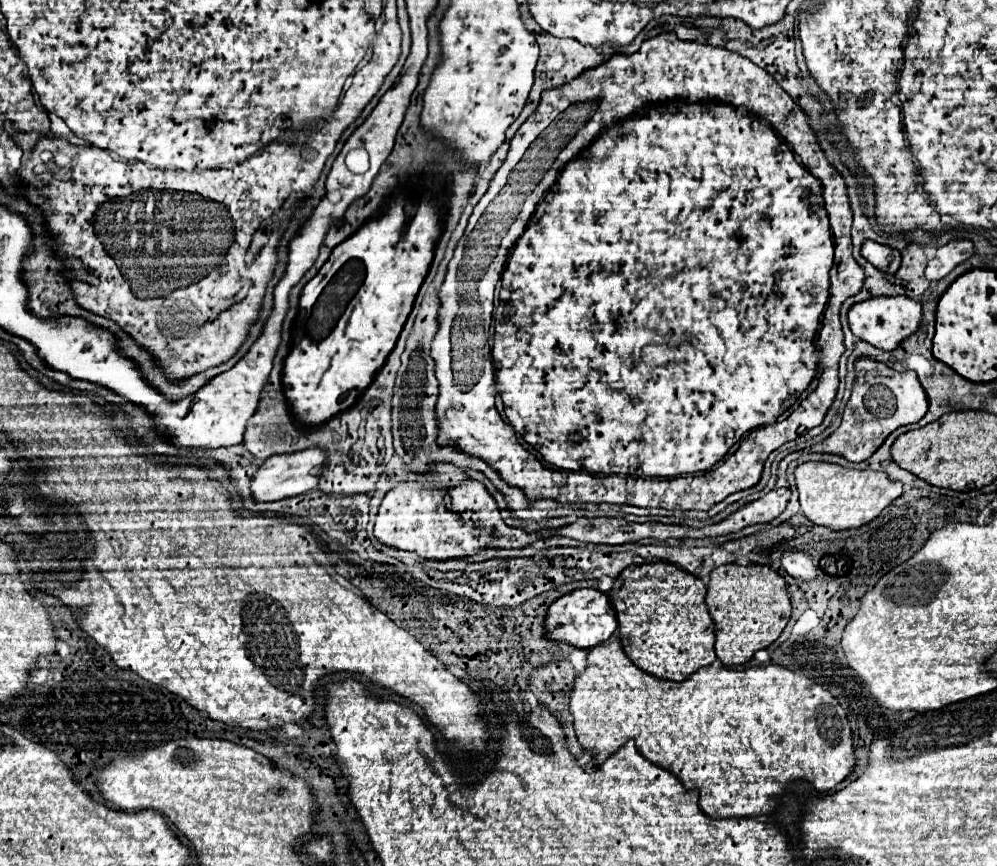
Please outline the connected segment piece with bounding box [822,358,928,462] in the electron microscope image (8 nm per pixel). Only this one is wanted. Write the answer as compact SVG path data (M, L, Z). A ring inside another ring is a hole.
M856 360L856 380L852 396L844 408L840 428L822 442L826 454L844 456L848 462L864 462L888 438L890 432L904 424L918 422L928 410L928 398L918 382L916 372L896 372L882 362Z

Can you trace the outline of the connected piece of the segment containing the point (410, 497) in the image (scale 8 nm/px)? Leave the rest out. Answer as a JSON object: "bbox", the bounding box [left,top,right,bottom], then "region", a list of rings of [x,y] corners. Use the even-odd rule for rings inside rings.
{"bbox":[374,482,556,560],"region":[[[400,482],[386,494],[380,504],[380,512],[374,524],[374,536],[378,542],[396,548],[416,552],[424,560],[458,560],[474,556],[484,548],[524,548],[538,538],[554,536],[556,530],[542,530],[526,534],[520,528],[508,528],[502,518],[494,520],[470,520],[464,522],[460,514],[454,514],[442,506],[444,490],[418,488],[418,482]]]}

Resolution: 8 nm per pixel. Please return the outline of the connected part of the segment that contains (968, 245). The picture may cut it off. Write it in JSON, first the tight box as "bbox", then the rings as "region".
{"bbox":[926,240,974,282],"region":[[[952,240],[946,246],[938,248],[938,254],[934,260],[926,266],[926,278],[930,282],[942,280],[946,274],[950,274],[958,264],[966,262],[974,254],[974,244],[970,240]]]}

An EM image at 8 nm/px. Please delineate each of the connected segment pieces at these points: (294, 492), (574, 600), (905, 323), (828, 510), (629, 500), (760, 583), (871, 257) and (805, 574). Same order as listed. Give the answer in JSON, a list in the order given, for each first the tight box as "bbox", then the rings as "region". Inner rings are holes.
[{"bbox":[250,448,326,502],"region":[[[308,448],[294,454],[276,454],[262,462],[262,466],[252,474],[250,494],[256,502],[276,502],[288,496],[298,496],[316,488],[320,474],[326,466],[326,454],[320,448]]]},{"bbox":[544,588,618,648],"region":[[[594,588],[574,590],[570,594],[558,598],[556,602],[550,604],[546,620],[544,620],[544,630],[546,630],[548,640],[560,642],[560,644],[570,644],[574,648],[594,648],[594,646],[606,642],[616,628],[618,628],[616,614],[608,602],[608,596]]]},{"bbox":[848,296,922,350],"region":[[[884,296],[884,298],[870,298],[866,302],[854,304],[848,312],[848,322],[856,338],[880,348],[880,350],[894,350],[898,348],[908,336],[912,336],[922,322],[922,304],[908,296]]]},{"bbox":[796,462,902,530],"region":[[[804,462],[796,468],[800,506],[808,520],[832,530],[852,530],[872,522],[880,512],[902,496],[902,482],[890,480],[886,472],[852,470],[828,462]]]},{"bbox":[430,32,864,510],"region":[[[662,32],[662,34],[658,34],[658,36],[654,36],[654,38],[648,38],[648,40],[644,40],[644,42],[642,42],[642,46],[640,46],[640,50],[638,50],[638,52],[634,52],[634,54],[628,54],[628,56],[624,56],[624,54],[616,54],[616,56],[610,56],[610,60],[606,60],[606,62],[604,62],[604,64],[600,64],[600,66],[596,66],[596,68],[590,68],[590,70],[588,70],[588,72],[582,72],[582,74],[580,74],[580,76],[578,76],[578,78],[576,78],[576,80],[572,80],[572,82],[568,82],[568,84],[562,84],[562,86],[560,86],[560,88],[548,88],[548,90],[544,90],[544,92],[542,92],[542,98],[540,98],[540,104],[538,104],[538,108],[536,108],[536,112],[532,112],[532,114],[530,114],[530,116],[528,116],[528,120],[526,120],[526,122],[524,122],[524,124],[522,124],[522,128],[520,128],[520,132],[518,132],[518,136],[514,136],[514,138],[512,138],[512,146],[510,146],[510,152],[508,152],[508,158],[506,158],[506,160],[504,160],[504,164],[502,164],[502,166],[500,166],[500,170],[498,170],[498,172],[496,172],[496,176],[494,176],[494,180],[492,180],[492,184],[490,184],[490,190],[488,190],[488,192],[486,192],[486,194],[484,194],[484,198],[482,198],[482,200],[480,200],[480,202],[494,202],[494,198],[496,198],[496,196],[498,196],[498,194],[500,194],[500,190],[502,190],[502,186],[504,186],[504,184],[506,184],[506,180],[508,180],[508,178],[510,178],[510,174],[512,174],[512,170],[514,170],[514,168],[518,168],[518,202],[516,202],[516,204],[514,204],[514,218],[512,218],[512,220],[510,220],[510,228],[508,228],[508,232],[506,232],[506,236],[504,236],[504,238],[502,238],[502,244],[500,244],[500,246],[498,246],[498,254],[496,254],[496,258],[494,258],[494,260],[492,260],[492,264],[490,264],[490,266],[488,266],[488,268],[486,268],[486,270],[484,270],[484,276],[480,276],[480,278],[478,278],[478,282],[472,282],[472,276],[468,276],[468,274],[466,274],[466,276],[460,276],[460,272],[462,272],[462,270],[460,270],[460,262],[464,262],[464,258],[466,258],[466,254],[464,254],[464,246],[462,246],[462,242],[460,242],[460,246],[456,246],[456,250],[454,250],[454,256],[452,256],[452,260],[450,260],[450,264],[448,264],[448,272],[446,272],[446,280],[444,280],[444,284],[442,284],[442,288],[440,288],[440,292],[438,292],[438,296],[440,296],[440,312],[438,312],[438,332],[436,332],[436,336],[434,336],[434,340],[432,340],[432,350],[430,350],[430,356],[432,356],[432,358],[434,358],[434,362],[436,362],[436,378],[438,378],[438,388],[440,388],[440,394],[438,394],[438,404],[436,404],[436,420],[440,420],[440,436],[438,436],[438,446],[454,446],[454,448],[460,448],[460,450],[462,450],[462,452],[466,452],[466,454],[472,454],[472,456],[476,456],[476,458],[480,458],[480,460],[484,460],[484,462],[486,462],[486,464],[488,464],[488,466],[492,466],[492,468],[494,468],[494,470],[496,470],[496,472],[498,472],[498,474],[500,474],[500,478],[502,478],[502,480],[504,480],[504,482],[506,482],[506,484],[508,484],[508,486],[516,486],[516,488],[520,488],[520,490],[522,490],[522,492],[524,492],[524,494],[526,494],[526,498],[528,498],[528,500],[530,500],[530,502],[534,502],[534,500],[542,500],[542,498],[552,498],[552,500],[556,500],[556,502],[560,502],[560,504],[572,504],[572,502],[580,502],[580,504],[588,504],[588,502],[594,502],[594,504],[600,504],[600,502],[608,502],[608,504],[630,504],[630,506],[640,506],[640,508],[668,508],[668,510],[710,510],[710,508],[712,508],[712,506],[714,506],[714,504],[718,504],[718,502],[722,502],[722,500],[724,500],[724,498],[726,498],[726,496],[730,496],[730,494],[734,494],[734,492],[740,492],[740,490],[748,490],[748,488],[752,488],[752,486],[756,486],[756,484],[758,484],[758,480],[760,480],[760,476],[762,476],[762,470],[764,470],[764,462],[766,462],[766,458],[768,458],[768,456],[770,456],[770,452],[774,452],[774,450],[776,450],[776,448],[780,448],[780,446],[782,446],[782,444],[784,444],[784,442],[790,442],[790,440],[794,440],[794,438],[796,438],[796,436],[798,436],[798,434],[796,434],[796,430],[798,430],[798,426],[802,426],[802,424],[804,424],[804,428],[806,428],[806,430],[810,430],[810,428],[814,428],[814,426],[818,426],[818,424],[822,424],[822,420],[824,420],[824,416],[826,416],[826,412],[828,412],[828,408],[830,408],[830,406],[832,406],[832,402],[834,402],[834,396],[836,396],[836,392],[838,392],[838,360],[840,360],[840,356],[842,356],[842,354],[844,354],[844,350],[846,350],[846,346],[844,346],[844,334],[842,334],[842,326],[840,326],[840,306],[842,306],[842,304],[844,304],[844,300],[846,300],[846,298],[850,298],[850,296],[854,296],[854,294],[858,294],[858,292],[860,292],[860,290],[862,290],[862,284],[864,284],[864,270],[862,270],[862,266],[860,266],[860,264],[858,264],[858,262],[856,262],[856,260],[854,260],[854,258],[852,258],[852,242],[850,242],[850,228],[852,228],[852,210],[850,210],[850,204],[848,204],[848,194],[846,194],[846,184],[844,184],[844,178],[842,178],[842,176],[838,176],[838,172],[836,172],[836,170],[834,170],[834,168],[832,168],[832,166],[830,166],[830,164],[828,164],[828,160],[826,160],[826,158],[824,158],[824,152],[822,152],[822,150],[820,150],[820,146],[818,146],[818,142],[816,142],[816,136],[814,136],[814,132],[812,132],[812,128],[810,128],[810,126],[808,126],[808,122],[806,122],[806,114],[804,114],[804,112],[802,112],[802,110],[800,110],[800,108],[798,108],[798,104],[796,104],[796,102],[794,102],[794,100],[792,100],[792,98],[790,98],[790,96],[788,96],[788,94],[786,94],[786,92],[784,92],[784,90],[782,90],[782,88],[780,88],[780,84],[776,84],[776,80],[774,80],[774,78],[772,78],[772,76],[768,76],[768,74],[766,74],[766,72],[764,72],[764,70],[760,70],[760,66],[756,66],[756,64],[752,64],[752,62],[750,62],[750,60],[748,60],[748,58],[742,58],[742,56],[740,56],[740,54],[736,54],[736,52],[728,52],[728,50],[724,50],[724,48],[714,48],[714,46],[706,46],[706,44],[698,44],[698,42],[682,42],[682,40],[678,40],[678,38],[676,38],[676,34],[674,34],[674,32]],[[666,98],[684,98],[684,100],[668,100],[668,102],[664,102],[664,104],[656,104],[656,102],[662,102],[662,100],[666,100]],[[734,106],[736,106],[736,108],[746,108],[746,112],[750,112],[750,114],[754,114],[754,116],[756,116],[756,118],[754,118],[754,116],[750,116],[750,114],[744,114],[744,112],[738,112],[738,110],[736,110],[736,108],[734,108]],[[832,234],[834,234],[834,240],[836,240],[836,260],[838,260],[838,264],[836,264],[836,268],[834,268],[834,240],[832,240]],[[498,280],[500,280],[500,282],[502,282],[502,290],[500,290],[500,302],[502,302],[502,304],[504,304],[504,314],[502,314],[502,318],[500,318],[500,322],[498,322],[498,306],[496,306],[496,310],[494,310],[494,290],[496,290],[496,284],[498,284]],[[492,310],[494,310],[494,344],[492,344],[492,356],[490,356],[490,344],[488,344],[488,340],[490,340],[490,324],[492,324]],[[660,320],[664,320],[664,324],[666,324],[666,328],[668,328],[668,332],[670,332],[670,334],[674,334],[674,336],[676,336],[676,340],[672,340],[672,342],[670,342],[670,344],[668,344],[668,342],[664,342],[664,344],[662,344],[662,342],[660,342],[660,338],[662,338],[662,336],[664,336],[664,334],[662,334],[662,332],[664,332],[664,330],[660,330],[660,326],[662,326],[662,322],[660,322]],[[818,354],[820,354],[820,368],[822,368],[822,372],[820,372],[820,376],[818,376],[818,388],[816,388],[816,390],[814,390],[814,394],[808,394],[808,396],[806,396],[806,398],[804,398],[804,400],[802,400],[802,402],[800,402],[800,406],[798,406],[798,410],[794,410],[794,412],[792,412],[792,414],[790,414],[790,418],[786,418],[786,420],[782,420],[782,422],[776,422],[776,420],[778,420],[778,416],[782,416],[782,414],[784,414],[784,406],[786,406],[786,410],[788,410],[788,408],[790,408],[790,406],[792,406],[792,404],[794,404],[794,402],[796,402],[796,400],[798,400],[798,398],[800,398],[800,394],[802,394],[802,392],[804,392],[804,390],[806,390],[806,388],[808,388],[808,386],[810,386],[810,382],[812,382],[812,380],[814,380],[814,378],[816,378],[816,374],[818,374]],[[496,388],[498,388],[498,394],[500,394],[500,396],[502,396],[502,402],[504,402],[504,414],[506,414],[506,418],[508,418],[508,422],[510,422],[510,424],[512,424],[512,426],[508,426],[508,424],[506,424],[506,422],[504,422],[504,420],[502,420],[502,418],[500,418],[500,414],[498,414],[498,410],[496,410],[496,406],[494,406],[494,398],[496,398]],[[512,428],[514,428],[514,430],[516,430],[516,432],[518,432],[518,436],[520,436],[520,438],[522,438],[522,440],[524,440],[524,442],[526,442],[526,444],[528,444],[528,446],[530,446],[530,448],[532,448],[532,450],[536,450],[536,452],[538,452],[538,454],[540,454],[540,456],[542,456],[542,460],[546,460],[546,462],[548,462],[548,464],[550,464],[550,466],[556,466],[556,468],[560,468],[560,470],[550,470],[550,468],[546,468],[546,466],[542,466],[542,464],[540,464],[540,460],[538,460],[538,458],[536,458],[536,456],[534,456],[534,454],[532,454],[532,452],[530,452],[530,450],[526,450],[526,448],[524,448],[524,446],[522,446],[522,444],[520,444],[520,442],[518,442],[518,436],[516,436],[516,434],[514,434],[514,430],[512,430]],[[736,442],[740,442],[740,448],[738,448],[738,450],[736,450],[736,452],[734,452],[734,454],[730,454],[730,456],[726,456],[726,454],[728,454],[728,452],[730,452],[730,448],[732,448],[732,446],[734,446],[734,444],[736,444]],[[594,474],[626,474],[626,476],[632,476],[632,478],[622,478],[622,476],[594,476]]]},{"bbox":[706,564,790,666],"region":[[[726,564],[726,566],[716,568],[710,574],[706,606],[716,626],[716,656],[724,666],[740,666],[748,662],[758,650],[768,648],[782,634],[790,618],[790,594],[788,594],[784,578],[770,566],[760,566],[760,564],[750,564],[750,566]]]},{"bbox":[862,240,900,274],"region":[[[866,240],[866,242],[862,244],[862,256],[864,256],[872,266],[876,266],[878,270],[888,272],[888,274],[894,274],[894,272],[900,268],[900,252],[888,248],[888,246],[876,244],[876,242],[872,242],[872,240]]]},{"bbox":[782,552,818,582],"region":[[[786,552],[782,556],[782,568],[798,582],[810,582],[818,576],[818,566],[804,552]]]}]

